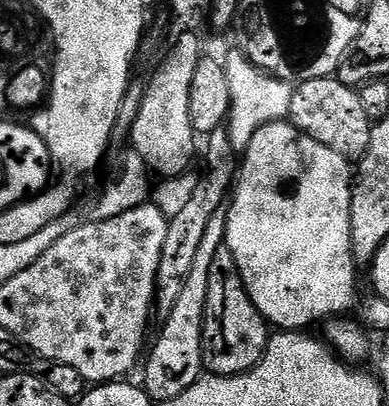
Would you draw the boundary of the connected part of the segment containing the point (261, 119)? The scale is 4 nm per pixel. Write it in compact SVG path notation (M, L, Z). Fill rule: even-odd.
M234 52L224 59L227 85L231 87L231 108L227 129L234 151L243 152L255 140L255 132L272 122L288 119L294 83L284 82L257 67L244 53Z

